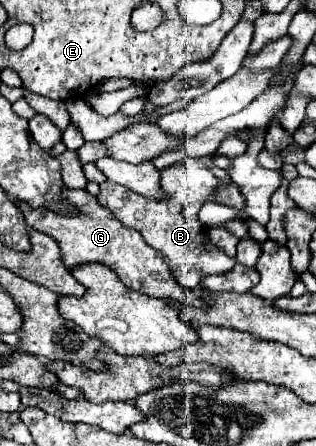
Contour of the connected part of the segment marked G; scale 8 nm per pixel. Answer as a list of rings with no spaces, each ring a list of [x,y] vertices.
[[[64,188],[64,196],[76,206],[76,214],[72,216],[62,216],[56,214],[48,208],[28,208],[24,206],[24,202],[18,202],[18,208],[24,214],[24,222],[26,226],[44,232],[48,236],[52,236],[58,246],[60,246],[60,254],[62,254],[62,262],[68,270],[72,270],[74,266],[80,264],[88,264],[88,262],[100,262],[108,268],[112,268],[120,282],[136,292],[142,292],[146,296],[154,296],[154,298],[184,298],[184,290],[182,286],[176,282],[174,274],[170,272],[168,264],[160,258],[160,254],[150,248],[144,238],[140,238],[140,234],[136,234],[136,230],[130,230],[126,226],[120,226],[120,220],[108,212],[106,208],[102,208],[96,200],[96,196],[88,194],[86,190],[68,190]]]

